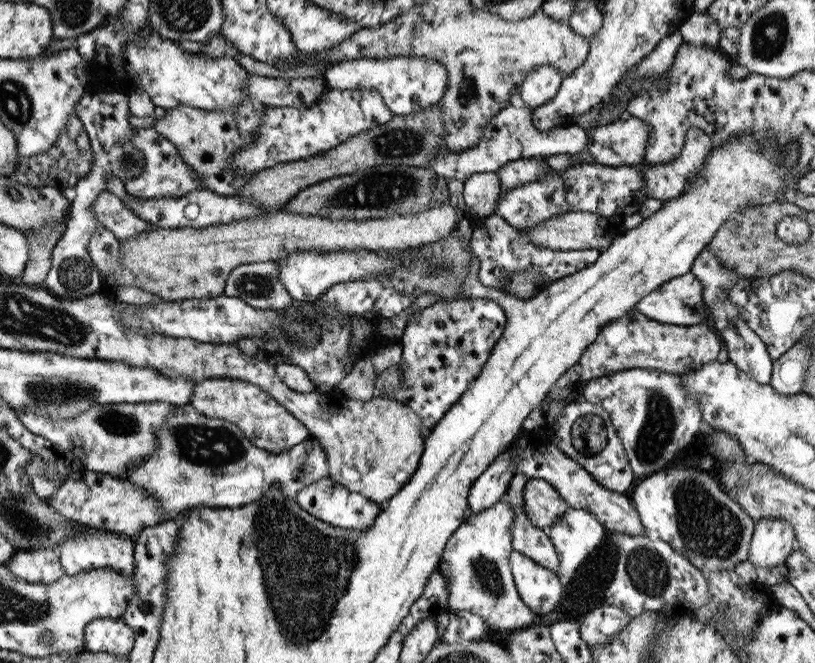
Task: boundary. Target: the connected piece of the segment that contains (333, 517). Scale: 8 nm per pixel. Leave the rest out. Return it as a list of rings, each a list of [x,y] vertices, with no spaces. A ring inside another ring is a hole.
[[[328,476],[308,484],[293,499],[307,514],[310,514],[313,518],[318,518],[321,522],[339,528],[360,531],[364,531],[373,522],[381,508],[381,504],[371,502],[371,500],[355,491],[347,490],[346,487],[331,480]]]

